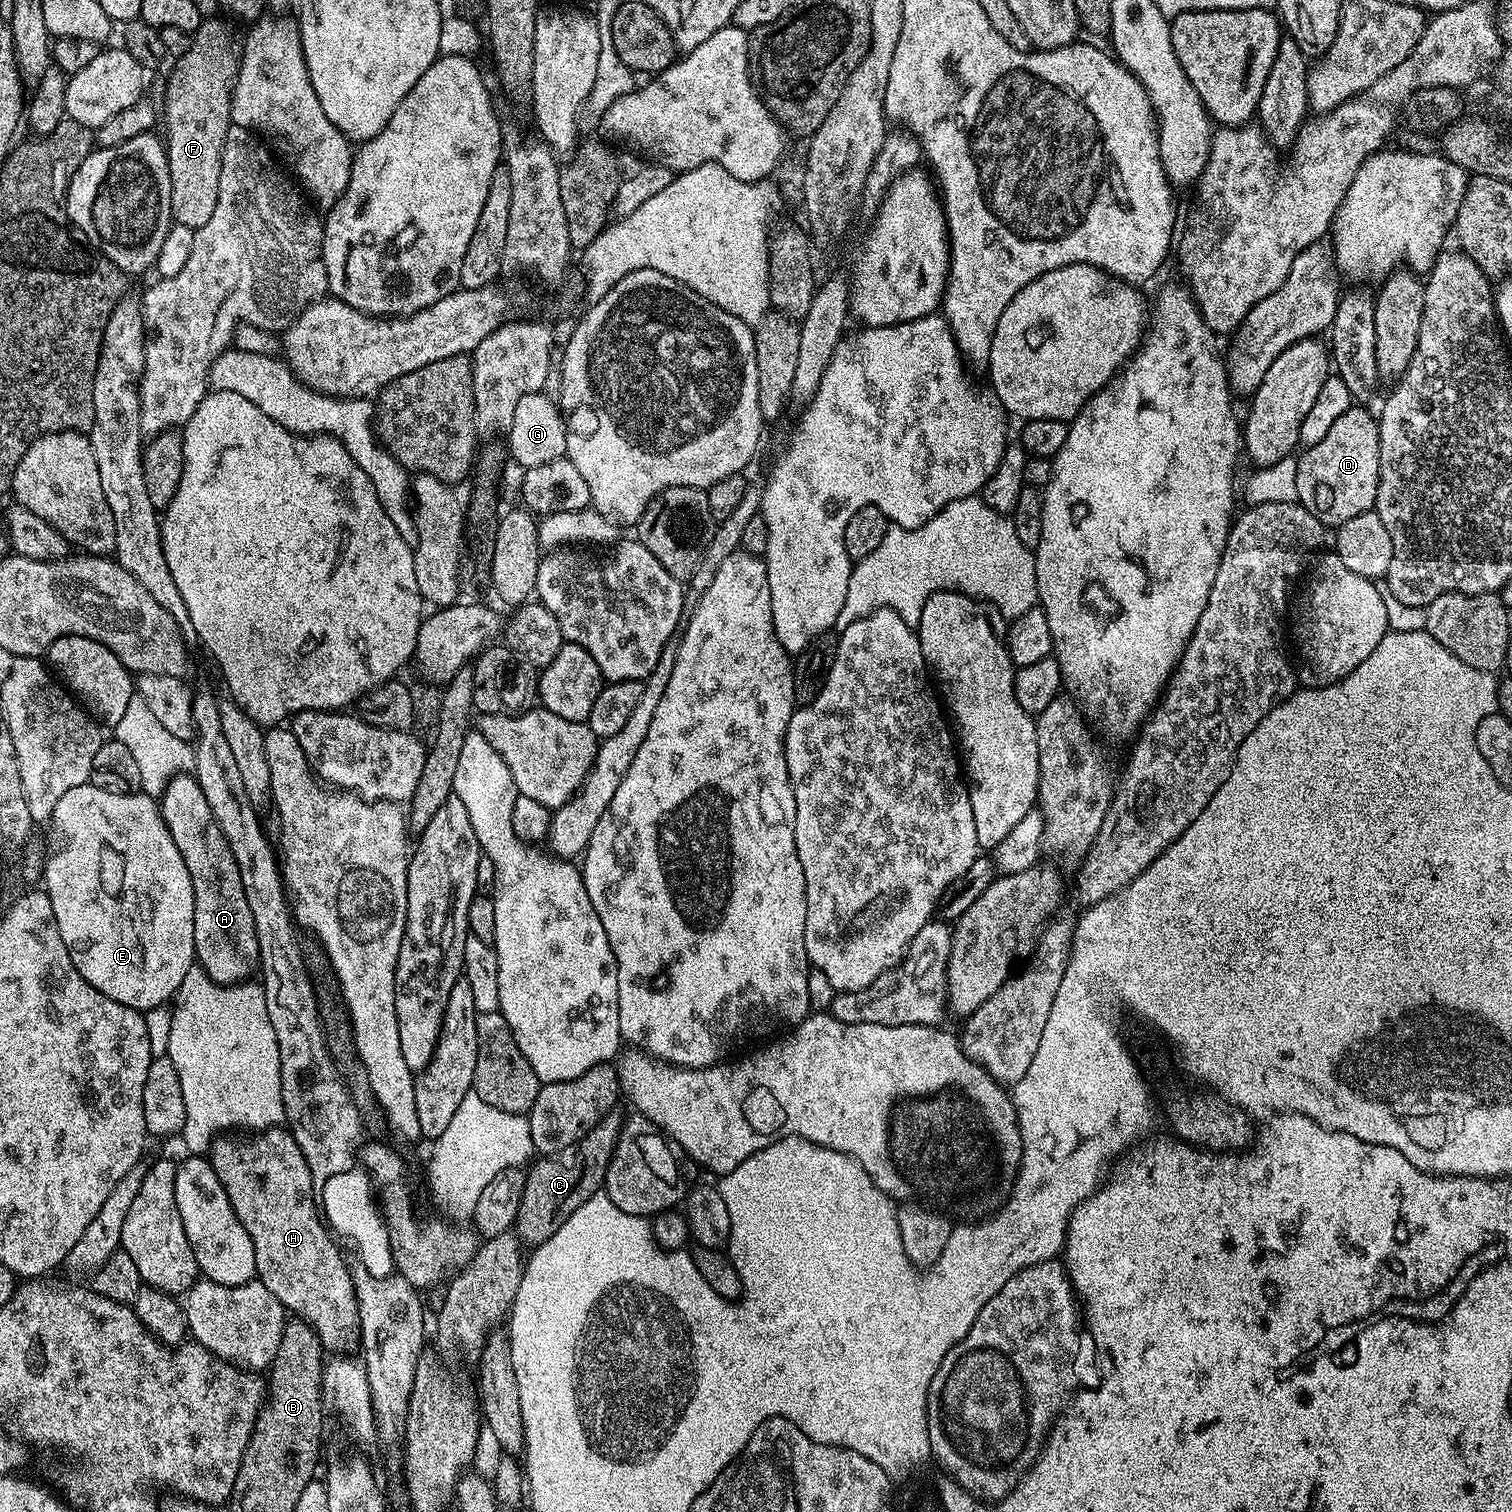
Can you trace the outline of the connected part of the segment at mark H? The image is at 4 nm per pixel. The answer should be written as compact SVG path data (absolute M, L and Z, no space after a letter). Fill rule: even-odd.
M273 1126L249 1136L252 1136L249 1140L217 1139L210 1149L210 1159L238 1222L242 1222L246 1234L250 1234L250 1242L254 1242L259 1283L264 1284L293 1317L305 1320L329 1353L355 1353L360 1342L360 1311L354 1276L351 1271L348 1273L339 1248L332 1242L334 1236L322 1219L317 1197L312 1197L314 1181L310 1166L306 1166L306 1158L287 1127Z

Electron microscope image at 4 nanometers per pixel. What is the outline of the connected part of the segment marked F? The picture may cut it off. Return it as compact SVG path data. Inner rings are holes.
M204 18L196 32L191 33L190 50L175 57L172 73L168 76L168 85L164 88L164 108L162 104L162 128L168 149L170 166L170 206L172 220L192 229L206 226L218 206L218 178L222 174L222 146L232 123L232 87L236 85L240 69L242 40L232 33L227 19Z

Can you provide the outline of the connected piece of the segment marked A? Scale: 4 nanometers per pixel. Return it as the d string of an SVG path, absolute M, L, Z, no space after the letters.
M181 774L173 776L171 782L159 793L158 803L166 830L170 830L170 838L174 838L174 846L178 846L178 854L182 854L182 862L186 862L186 870L190 870L190 878L194 882L196 964L203 967L206 975L216 984L230 985L247 981L253 975L251 972L257 971L260 963L254 917L250 914L250 905L246 903L246 890L242 890L242 874L238 874L238 862L234 862L234 854L222 830L218 822L214 822L214 814L210 814L206 794L202 794L202 786L198 786L195 775Z

